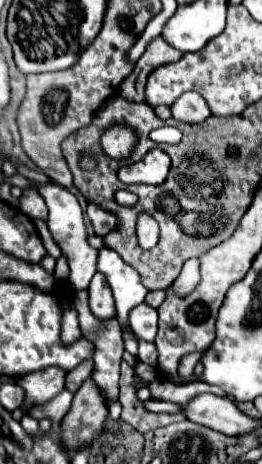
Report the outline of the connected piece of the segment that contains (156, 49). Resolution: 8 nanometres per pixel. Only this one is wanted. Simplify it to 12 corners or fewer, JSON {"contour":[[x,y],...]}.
{"contour":[[162,35],[148,43],[136,61],[122,97],[142,101],[148,75],[166,63],[182,59],[182,51],[164,41]]}

